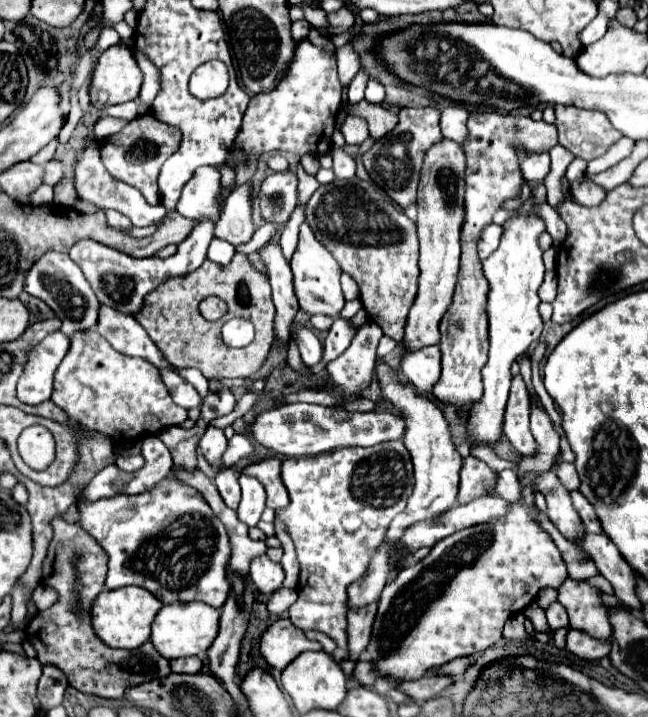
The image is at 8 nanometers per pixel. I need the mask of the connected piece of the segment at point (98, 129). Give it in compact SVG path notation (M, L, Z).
M103 117L103 119L99 119L97 125L95 125L95 137L97 137L97 141L103 141L103 139L107 139L107 135L111 135L111 133L119 133L125 125L127 125L125 119Z

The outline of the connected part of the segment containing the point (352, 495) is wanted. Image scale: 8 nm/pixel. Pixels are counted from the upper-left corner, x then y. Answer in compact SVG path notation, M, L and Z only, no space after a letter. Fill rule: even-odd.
M401 441L379 443L373 447L349 447L313 457L287 457L281 463L281 479L289 493L289 507L277 511L277 519L285 525L297 551L301 565L299 599L289 607L289 619L295 627L307 631L323 631L339 649L347 651L347 587L363 577L373 549L377 549L395 515L399 515L413 491L413 465L409 451Z

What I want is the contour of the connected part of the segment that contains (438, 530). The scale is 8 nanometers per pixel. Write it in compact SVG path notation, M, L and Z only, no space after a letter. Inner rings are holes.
M481 497L467 505L457 505L435 519L425 519L423 523L413 523L403 533L403 547L407 551L417 551L421 547L433 547L437 541L453 535L455 531L479 525L491 517L501 517L509 509L509 503L501 497Z

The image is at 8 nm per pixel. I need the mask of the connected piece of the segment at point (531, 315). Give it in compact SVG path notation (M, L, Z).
M515 215L505 223L505 233L499 249L483 261L483 273L491 285L489 313L489 361L483 367L483 397L473 403L467 419L469 447L495 447L503 439L505 403L511 387L511 365L523 355L533 341L539 339L543 321L539 317L539 287L545 277L541 249L537 237L545 231L545 223L537 215Z

